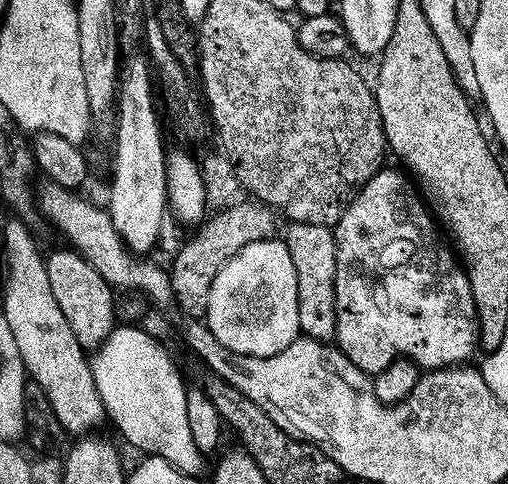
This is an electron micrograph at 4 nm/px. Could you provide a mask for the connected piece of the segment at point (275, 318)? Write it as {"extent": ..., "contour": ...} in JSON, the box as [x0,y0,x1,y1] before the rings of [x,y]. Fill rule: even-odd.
{"extent":[204,238,300,356],"contour":[[[271,238],[252,242],[226,261],[212,282],[212,294],[208,294],[208,310],[204,323],[210,327],[220,346],[228,346],[228,350],[236,350],[236,354],[245,356],[280,354],[284,346],[298,339],[300,314],[296,294],[296,266],[292,264],[292,254],[288,252],[285,239]]]}

